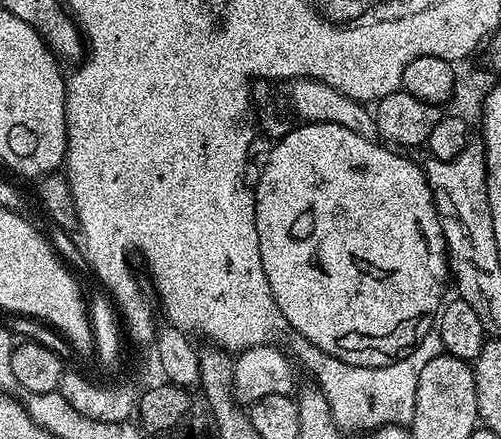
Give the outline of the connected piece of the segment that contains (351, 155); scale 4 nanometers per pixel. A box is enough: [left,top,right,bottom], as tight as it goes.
[254,122,449,367]

